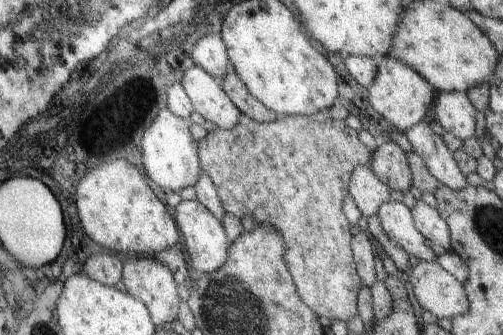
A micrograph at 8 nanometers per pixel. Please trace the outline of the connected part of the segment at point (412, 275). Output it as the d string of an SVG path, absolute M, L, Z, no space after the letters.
M419 260L408 269L409 282L416 300L423 310L436 318L449 318L462 314L468 306L463 284L444 271L436 260Z

